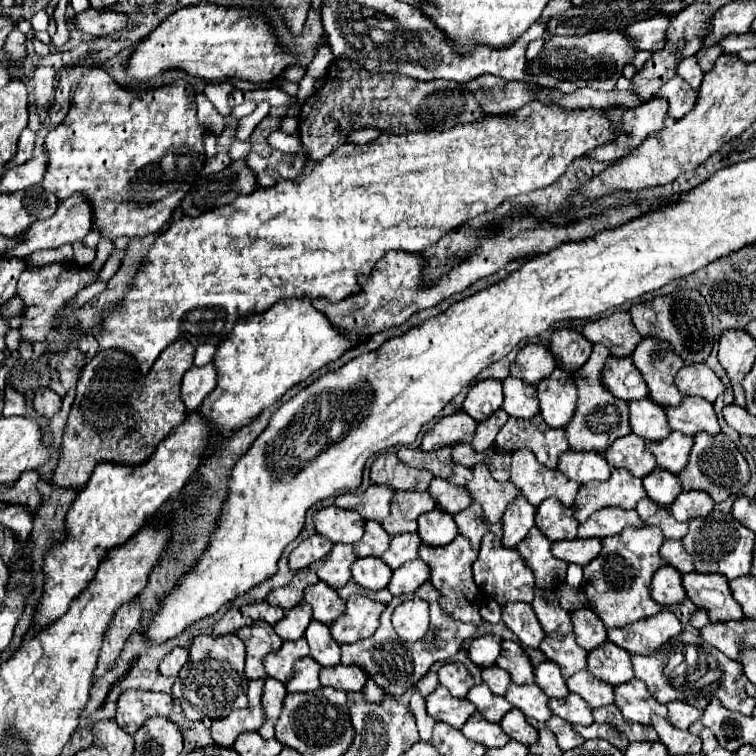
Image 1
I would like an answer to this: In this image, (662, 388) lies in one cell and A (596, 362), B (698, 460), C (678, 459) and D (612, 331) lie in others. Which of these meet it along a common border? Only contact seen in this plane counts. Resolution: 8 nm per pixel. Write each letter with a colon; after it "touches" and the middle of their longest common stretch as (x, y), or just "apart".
A: apart
B: apart
C: apart
D: touches (635, 346)

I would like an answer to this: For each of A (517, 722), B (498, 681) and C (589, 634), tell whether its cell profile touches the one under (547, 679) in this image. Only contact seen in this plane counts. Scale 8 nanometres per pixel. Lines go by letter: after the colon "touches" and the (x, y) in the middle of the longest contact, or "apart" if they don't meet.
A: apart
B: apart
C: apart

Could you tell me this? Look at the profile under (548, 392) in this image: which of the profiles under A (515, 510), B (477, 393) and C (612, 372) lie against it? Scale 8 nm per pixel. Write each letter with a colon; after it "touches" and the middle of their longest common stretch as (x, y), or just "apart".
A: apart
B: apart
C: apart

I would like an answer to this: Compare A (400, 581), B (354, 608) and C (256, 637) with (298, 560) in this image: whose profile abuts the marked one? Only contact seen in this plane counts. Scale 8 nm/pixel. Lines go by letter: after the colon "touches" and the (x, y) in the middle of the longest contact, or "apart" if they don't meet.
A: apart
B: apart
C: apart

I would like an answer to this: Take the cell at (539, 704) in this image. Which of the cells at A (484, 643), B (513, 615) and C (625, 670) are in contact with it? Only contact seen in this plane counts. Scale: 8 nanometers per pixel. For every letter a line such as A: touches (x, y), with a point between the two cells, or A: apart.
A: apart
B: apart
C: apart

